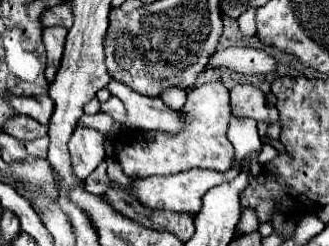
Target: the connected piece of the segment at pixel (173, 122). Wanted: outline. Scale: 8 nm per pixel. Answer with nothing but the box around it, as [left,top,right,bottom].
[107,81,185,135]

